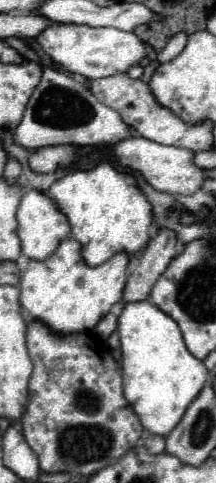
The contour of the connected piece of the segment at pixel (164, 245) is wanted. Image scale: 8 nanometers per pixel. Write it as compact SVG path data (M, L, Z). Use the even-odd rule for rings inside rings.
M160 228L156 236L136 254L124 288L124 302L140 302L150 296L154 282L168 268L178 252L178 238L174 230Z

